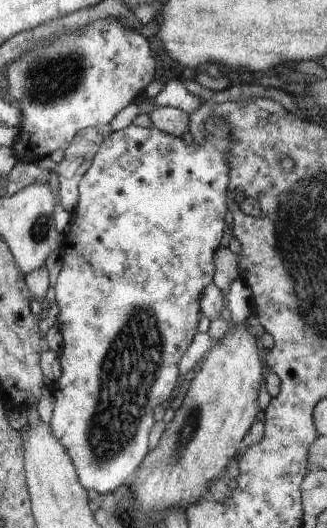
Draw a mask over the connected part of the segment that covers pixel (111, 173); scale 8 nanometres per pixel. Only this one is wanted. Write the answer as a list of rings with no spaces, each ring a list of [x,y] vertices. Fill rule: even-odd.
[[[211,115],[205,119],[205,143],[201,145],[187,145],[180,137],[163,133],[153,126],[144,128],[131,124],[103,138],[91,167],[79,182],[78,203],[71,218],[71,233],[64,235],[60,244],[61,271],[54,285],[56,303],[59,307],[56,327],[61,332],[63,347],[58,356],[62,374],[53,388],[56,392],[55,408],[50,426],[51,433],[65,447],[77,472],[79,483],[87,493],[89,490],[95,490],[99,496],[107,495],[126,485],[127,479],[135,473],[135,469],[141,465],[145,455],[150,451],[149,432],[155,422],[154,407],[164,401],[170,401],[182,380],[178,368],[179,360],[191,345],[193,337],[198,332],[199,323],[204,317],[200,307],[201,294],[213,282],[215,250],[221,246],[225,231],[225,213],[229,200],[229,165],[227,165],[229,145],[231,145],[229,125],[219,115]]]

